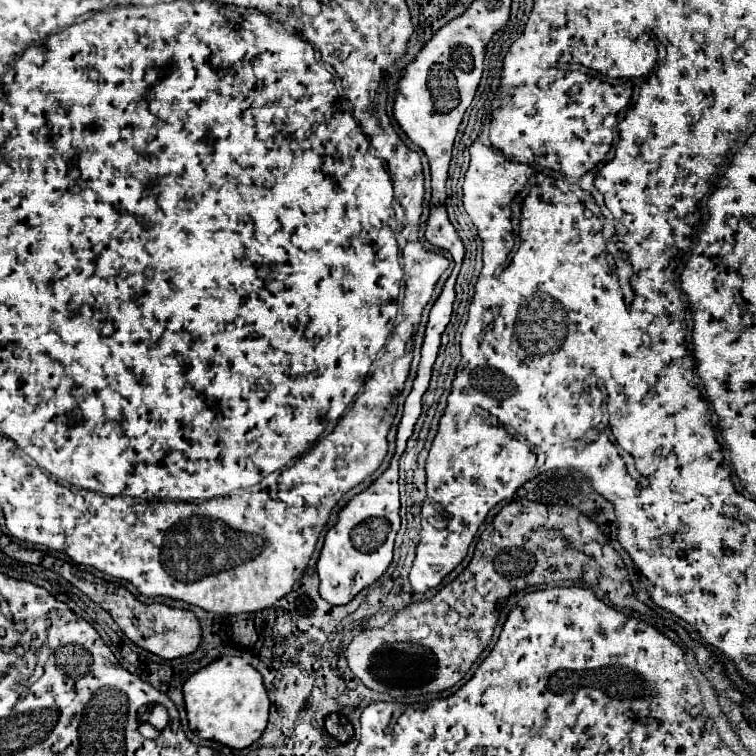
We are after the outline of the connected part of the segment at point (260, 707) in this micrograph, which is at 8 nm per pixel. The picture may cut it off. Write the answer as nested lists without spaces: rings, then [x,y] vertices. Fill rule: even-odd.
[[[223,656],[223,658],[217,658],[211,664],[207,664],[205,668],[201,668],[199,672],[195,672],[183,684],[183,696],[185,696],[185,708],[187,708],[189,728],[199,738],[215,740],[215,742],[221,742],[221,744],[225,744],[229,748],[247,748],[255,740],[259,740],[259,736],[263,734],[263,730],[267,726],[269,698],[267,698],[267,690],[263,686],[263,678],[261,678],[261,674],[251,664],[247,664],[239,656]]]

